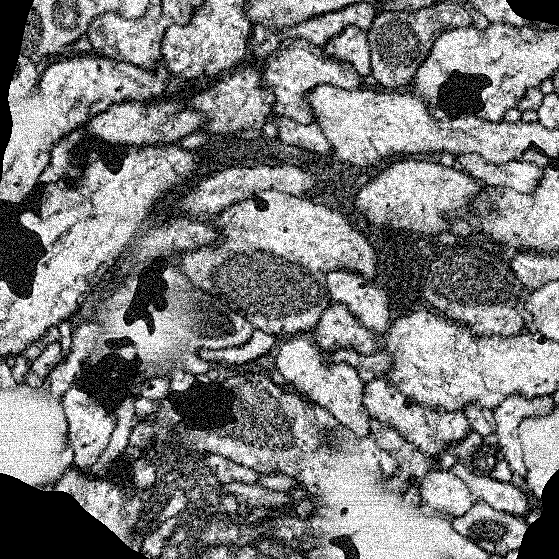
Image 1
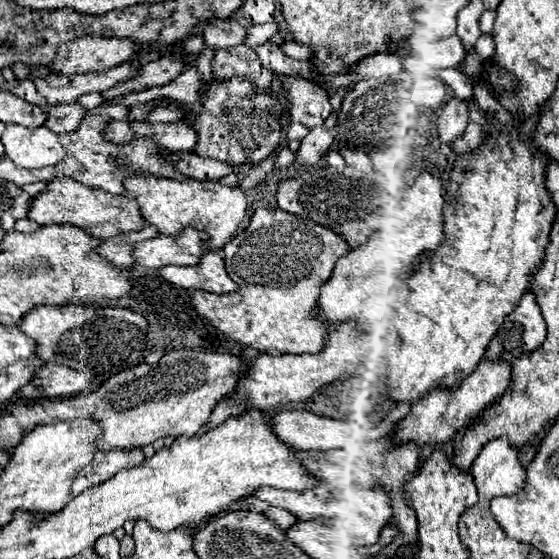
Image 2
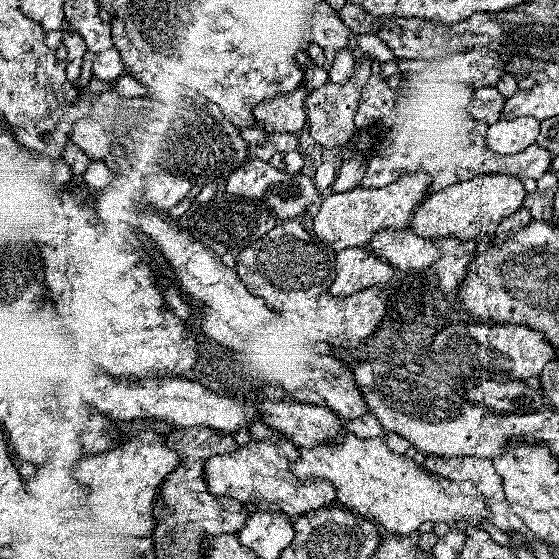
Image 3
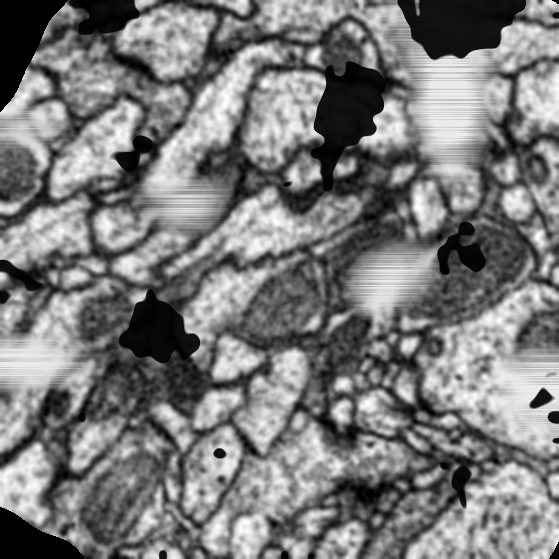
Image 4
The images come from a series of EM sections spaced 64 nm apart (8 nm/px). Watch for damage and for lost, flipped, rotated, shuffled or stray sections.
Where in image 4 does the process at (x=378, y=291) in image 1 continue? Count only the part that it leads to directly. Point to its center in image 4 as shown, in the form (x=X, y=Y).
(x=235, y=361)

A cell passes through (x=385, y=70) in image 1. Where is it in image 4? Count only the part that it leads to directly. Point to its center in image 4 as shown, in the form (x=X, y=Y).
(x=6, y=178)

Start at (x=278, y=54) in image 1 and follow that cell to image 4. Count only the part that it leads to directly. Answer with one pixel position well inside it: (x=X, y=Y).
(x=94, y=155)

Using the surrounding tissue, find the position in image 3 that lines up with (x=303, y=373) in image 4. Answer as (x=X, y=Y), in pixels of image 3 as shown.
(x=335, y=210)

